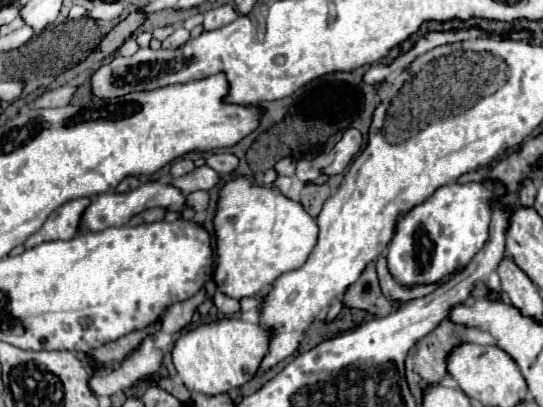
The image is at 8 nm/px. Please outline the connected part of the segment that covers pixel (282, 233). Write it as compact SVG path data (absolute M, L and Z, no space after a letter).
M251 177L229 181L215 215L217 267L215 285L233 299L255 297L279 275L301 267L317 243L317 223L305 209L279 193L279 189L253 185Z

